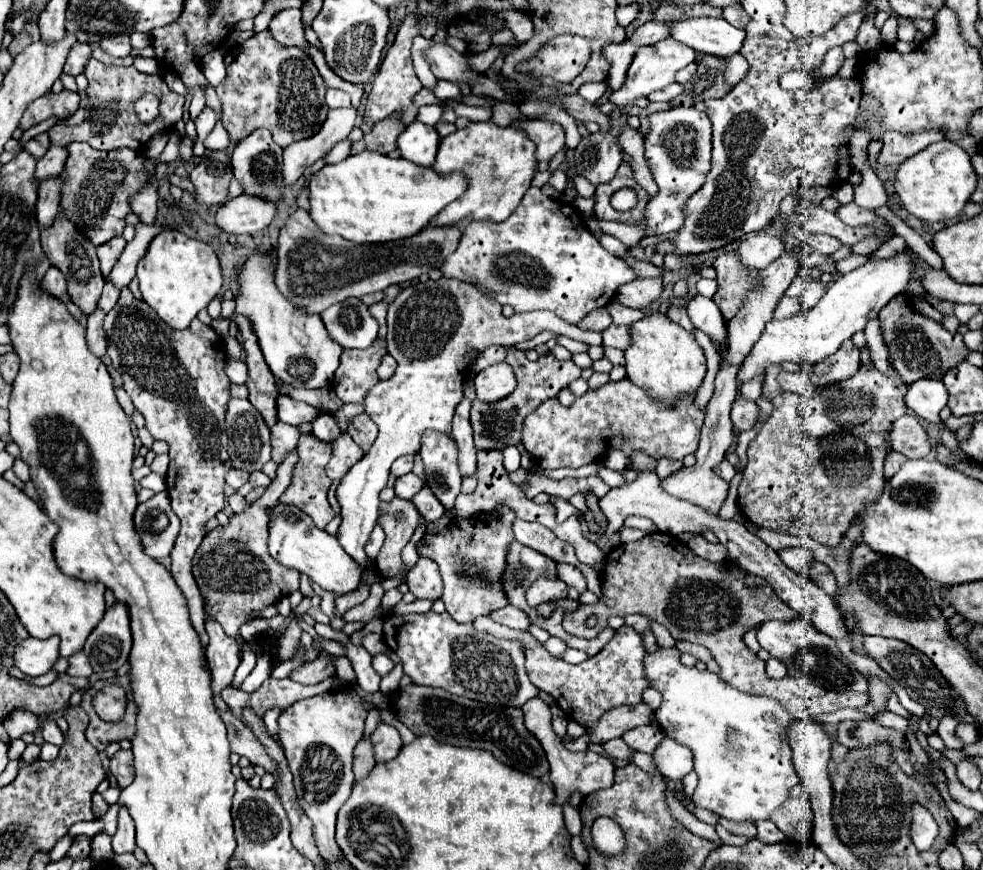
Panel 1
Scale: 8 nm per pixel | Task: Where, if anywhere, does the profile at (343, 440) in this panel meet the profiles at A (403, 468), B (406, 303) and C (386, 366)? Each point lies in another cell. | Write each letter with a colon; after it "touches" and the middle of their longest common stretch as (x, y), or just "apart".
A: apart
B: touches (352, 466)
C: apart

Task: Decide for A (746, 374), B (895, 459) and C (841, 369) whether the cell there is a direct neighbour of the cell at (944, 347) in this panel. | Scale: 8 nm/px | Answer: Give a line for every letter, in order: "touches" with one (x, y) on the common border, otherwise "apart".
A: touches (888, 303)
B: apart
C: apart

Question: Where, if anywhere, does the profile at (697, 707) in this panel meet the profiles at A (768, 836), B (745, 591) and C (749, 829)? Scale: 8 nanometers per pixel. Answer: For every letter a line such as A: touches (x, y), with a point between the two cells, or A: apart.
A: touches (762, 820)
B: touches (758, 694)
C: touches (736, 821)

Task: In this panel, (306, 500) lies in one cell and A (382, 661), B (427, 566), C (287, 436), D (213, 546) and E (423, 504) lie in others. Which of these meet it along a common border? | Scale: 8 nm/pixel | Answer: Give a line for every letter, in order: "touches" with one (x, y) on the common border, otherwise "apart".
A: apart
B: apart
C: touches (298, 442)
D: touches (291, 476)
E: apart

